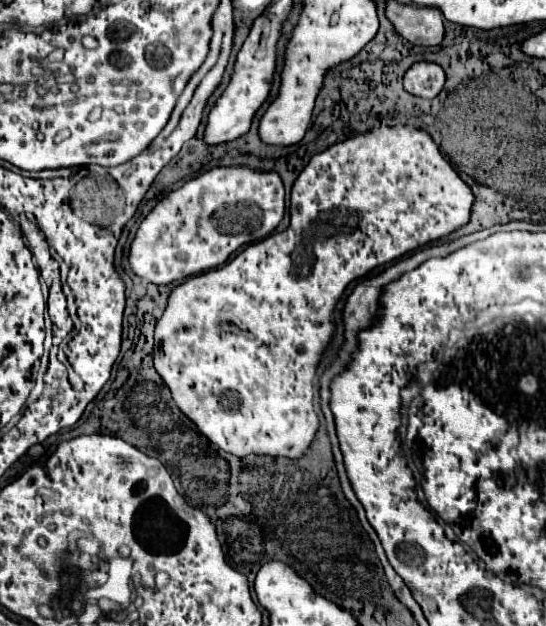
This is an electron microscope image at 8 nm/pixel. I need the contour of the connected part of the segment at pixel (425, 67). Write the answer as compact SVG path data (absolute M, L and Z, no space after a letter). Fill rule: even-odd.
M416 62L404 74L404 90L420 98L436 98L444 82L444 70L432 62Z

